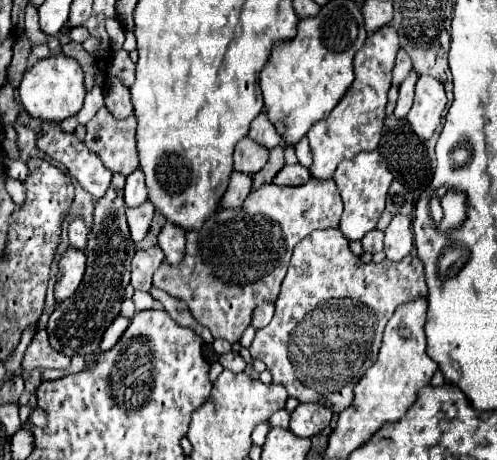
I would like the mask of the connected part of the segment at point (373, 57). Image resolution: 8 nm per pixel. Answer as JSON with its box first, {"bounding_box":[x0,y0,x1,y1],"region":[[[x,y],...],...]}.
{"bounding_box":[307,26,399,180],"region":[[[383,26],[381,30],[367,36],[365,46],[355,54],[355,80],[347,94],[333,108],[333,112],[321,122],[313,124],[307,132],[313,164],[309,168],[313,178],[329,180],[337,170],[339,162],[357,156],[363,150],[375,150],[381,140],[381,130],[385,122],[387,92],[391,88],[391,70],[395,66],[395,56],[399,52],[399,36],[393,26]]]}

